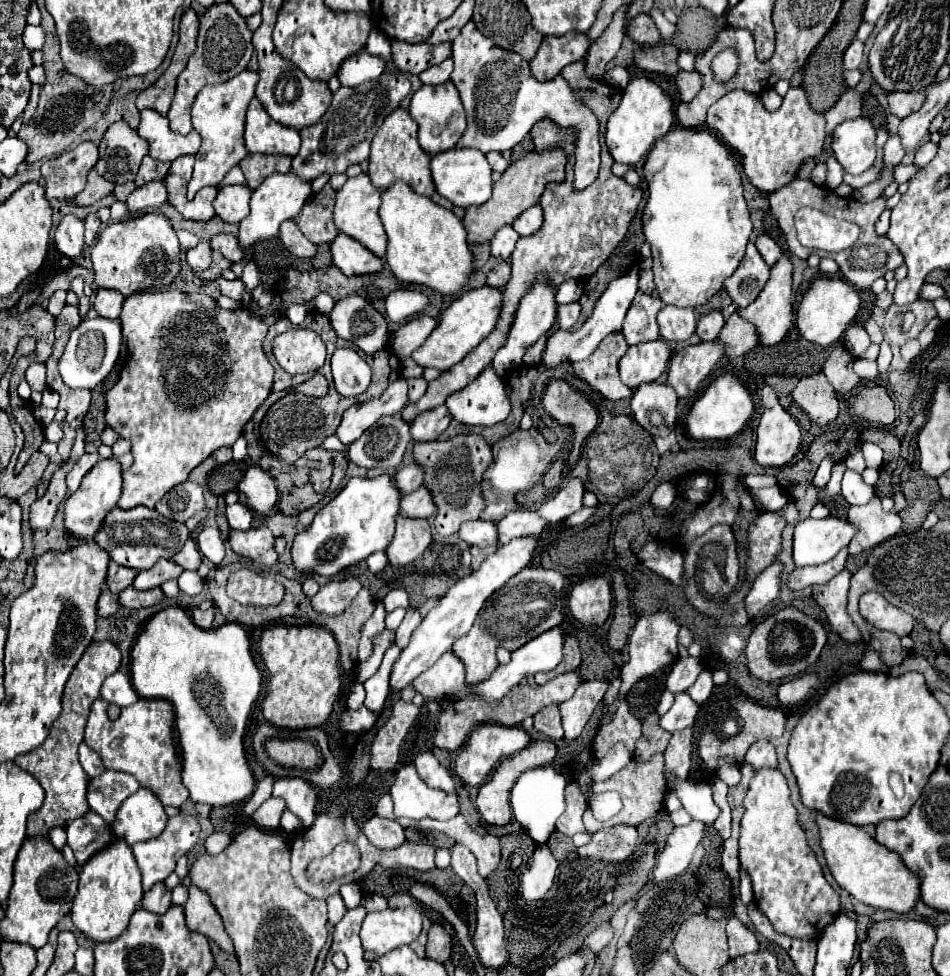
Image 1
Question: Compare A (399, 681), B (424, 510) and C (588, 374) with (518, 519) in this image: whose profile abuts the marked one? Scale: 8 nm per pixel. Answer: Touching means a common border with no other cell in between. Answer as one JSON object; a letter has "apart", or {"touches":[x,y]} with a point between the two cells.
{"A":{"touches":[518,538]},"B":"apart","C":"apart"}

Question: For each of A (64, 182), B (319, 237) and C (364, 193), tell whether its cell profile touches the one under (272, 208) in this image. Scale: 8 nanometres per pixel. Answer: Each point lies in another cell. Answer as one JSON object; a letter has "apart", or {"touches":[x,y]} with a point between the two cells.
{"A":"apart","B":{"touches":[302,205]},"C":"apart"}

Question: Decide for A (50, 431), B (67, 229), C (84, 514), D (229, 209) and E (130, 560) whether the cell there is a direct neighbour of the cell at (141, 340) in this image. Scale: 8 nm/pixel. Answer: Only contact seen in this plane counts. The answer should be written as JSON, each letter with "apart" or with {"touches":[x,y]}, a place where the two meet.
{"A":"apart","B":"apart","C":{"touches":[121,488]},"D":"apart","E":{"touches":[135,507]}}

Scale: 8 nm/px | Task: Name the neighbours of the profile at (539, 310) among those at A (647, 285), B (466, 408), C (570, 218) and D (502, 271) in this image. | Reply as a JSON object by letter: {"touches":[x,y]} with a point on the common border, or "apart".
{"A":"apart","B":{"touches":[496,373]},"C":{"touches":[517,310]},"D":"apart"}

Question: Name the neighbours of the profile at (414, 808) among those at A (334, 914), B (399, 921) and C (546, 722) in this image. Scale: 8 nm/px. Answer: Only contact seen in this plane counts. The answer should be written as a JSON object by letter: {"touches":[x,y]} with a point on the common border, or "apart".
{"A":"apart","B":"apart","C":"apart"}

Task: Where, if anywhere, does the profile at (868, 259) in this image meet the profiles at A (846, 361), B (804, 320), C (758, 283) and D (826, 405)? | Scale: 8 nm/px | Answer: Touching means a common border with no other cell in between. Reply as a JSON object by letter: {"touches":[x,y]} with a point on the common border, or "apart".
{"A":"apart","B":{"touches":[849,282]},"C":"apart","D":"apart"}

